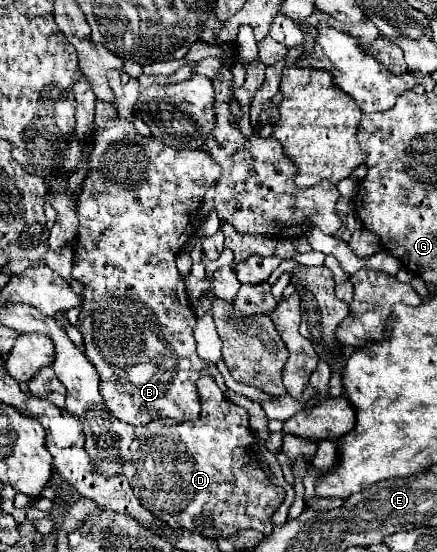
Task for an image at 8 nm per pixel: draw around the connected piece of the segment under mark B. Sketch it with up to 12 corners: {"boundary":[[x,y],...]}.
{"boundary":[[107,78],[77,204],[77,330],[115,418],[197,420],[175,258],[219,166]]}

